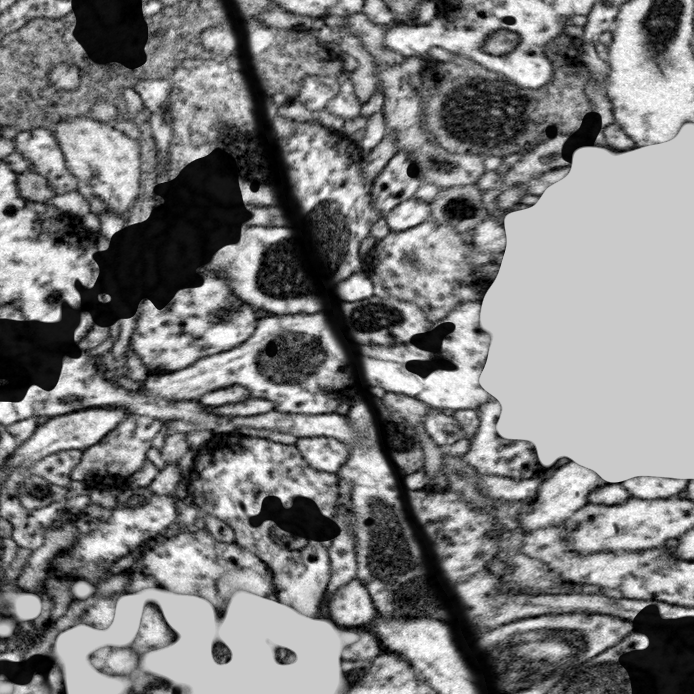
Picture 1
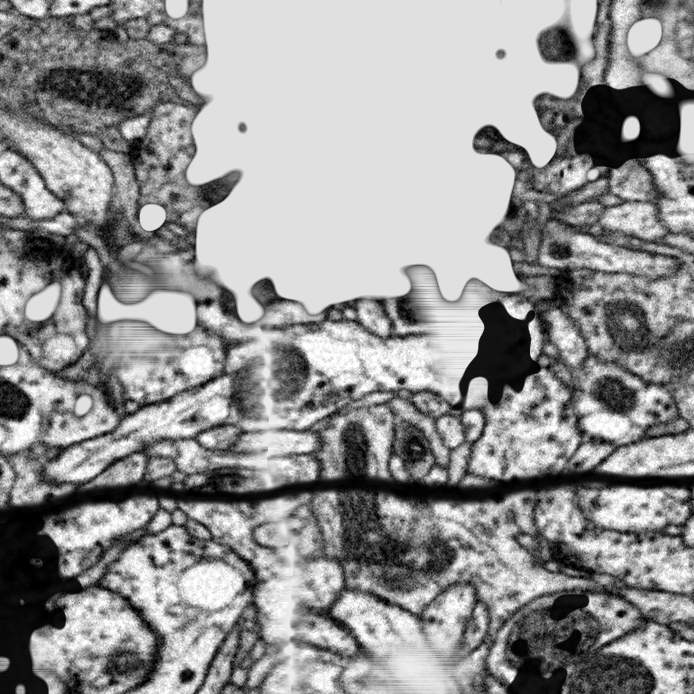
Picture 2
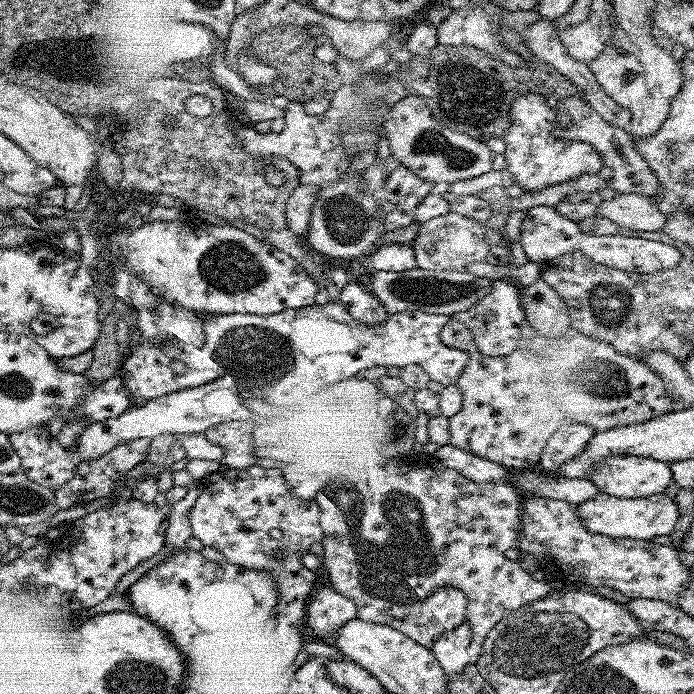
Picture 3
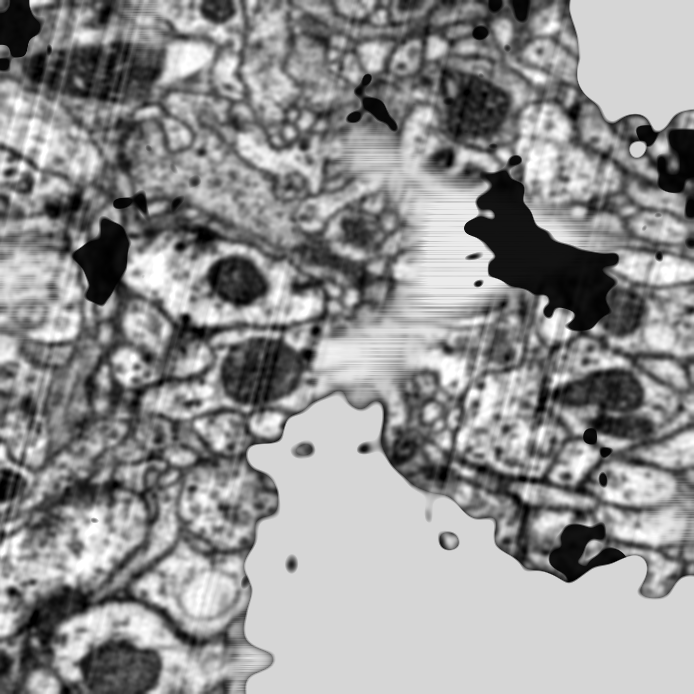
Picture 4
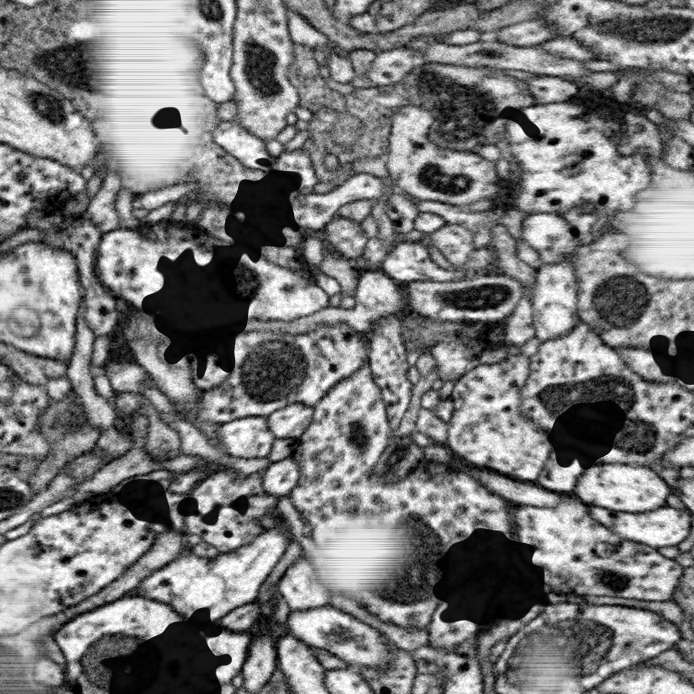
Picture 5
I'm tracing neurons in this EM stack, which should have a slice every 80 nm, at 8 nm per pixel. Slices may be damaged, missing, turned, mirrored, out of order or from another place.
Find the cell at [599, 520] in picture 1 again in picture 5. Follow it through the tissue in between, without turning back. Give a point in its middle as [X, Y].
[667, 528]

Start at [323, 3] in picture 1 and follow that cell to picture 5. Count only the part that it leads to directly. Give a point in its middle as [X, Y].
[354, 1]

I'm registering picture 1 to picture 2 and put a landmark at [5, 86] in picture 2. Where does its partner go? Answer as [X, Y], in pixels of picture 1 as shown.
[30, 72]

